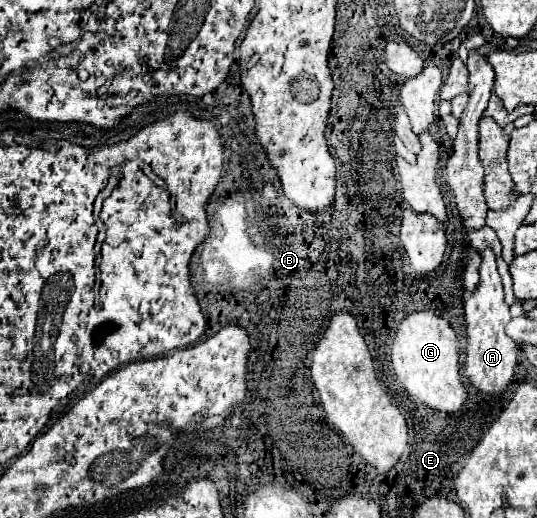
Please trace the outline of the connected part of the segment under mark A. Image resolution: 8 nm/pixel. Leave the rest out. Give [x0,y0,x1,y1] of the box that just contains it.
[464,248,518,396]

